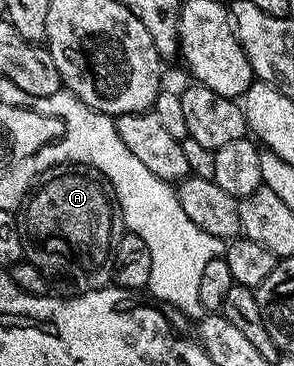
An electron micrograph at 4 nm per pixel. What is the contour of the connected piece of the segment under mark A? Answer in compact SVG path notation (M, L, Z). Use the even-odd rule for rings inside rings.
M63 164L51 169L29 191L20 210L22 253L25 261L36 264L36 268L44 272L44 276L51 284L55 287L63 286L66 289L63 291L102 290L105 286L111 285L114 273L112 257L112 251L116 245L114 218L116 222L116 199L110 189L110 183L96 168Z

